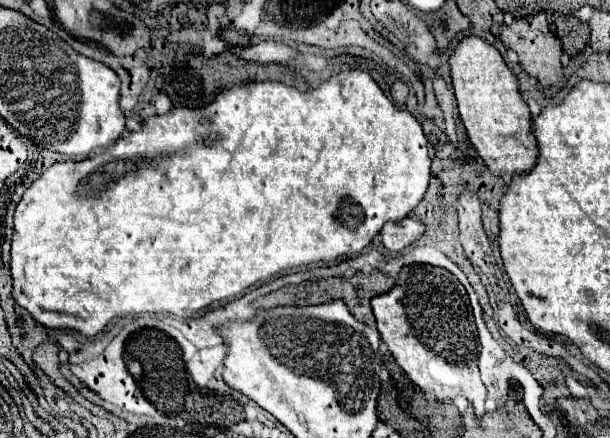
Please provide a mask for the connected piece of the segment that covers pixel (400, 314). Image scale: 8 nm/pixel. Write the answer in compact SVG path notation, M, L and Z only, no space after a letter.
M425 264L405 266L399 272L395 288L375 296L371 300L371 306L377 320L377 330L381 332L381 340L387 344L395 362L427 396L439 402L453 400L455 396L465 396L473 404L477 418L485 414L487 388L481 382L479 368L477 368L477 356L479 356L477 326L473 320L473 310L469 308L467 290L459 284L459 280L453 274L449 274L443 268L425 266Z

